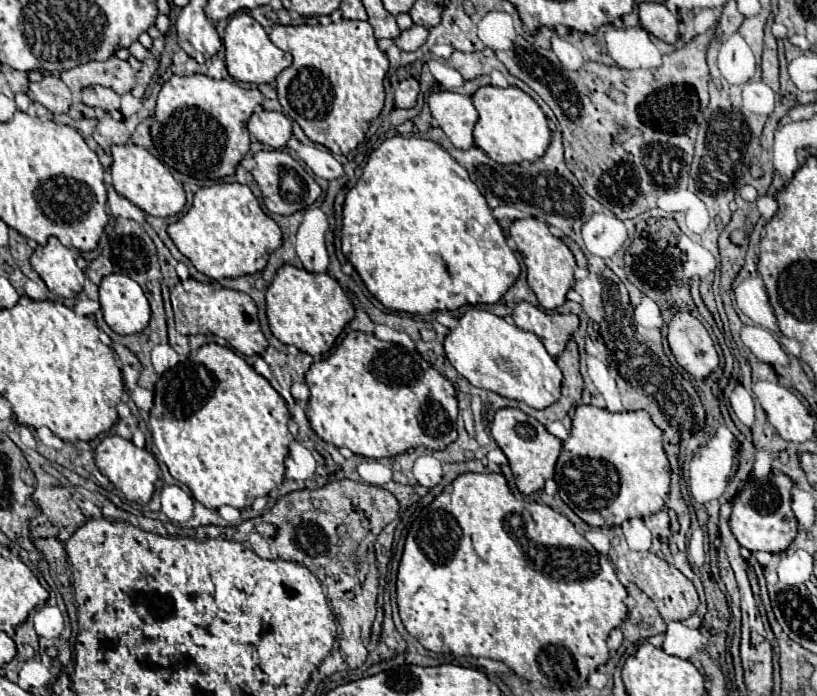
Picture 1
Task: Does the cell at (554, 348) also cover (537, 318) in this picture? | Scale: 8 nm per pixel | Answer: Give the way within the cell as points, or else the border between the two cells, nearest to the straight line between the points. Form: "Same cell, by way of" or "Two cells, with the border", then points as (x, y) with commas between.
Same cell, by way of (549, 332)

